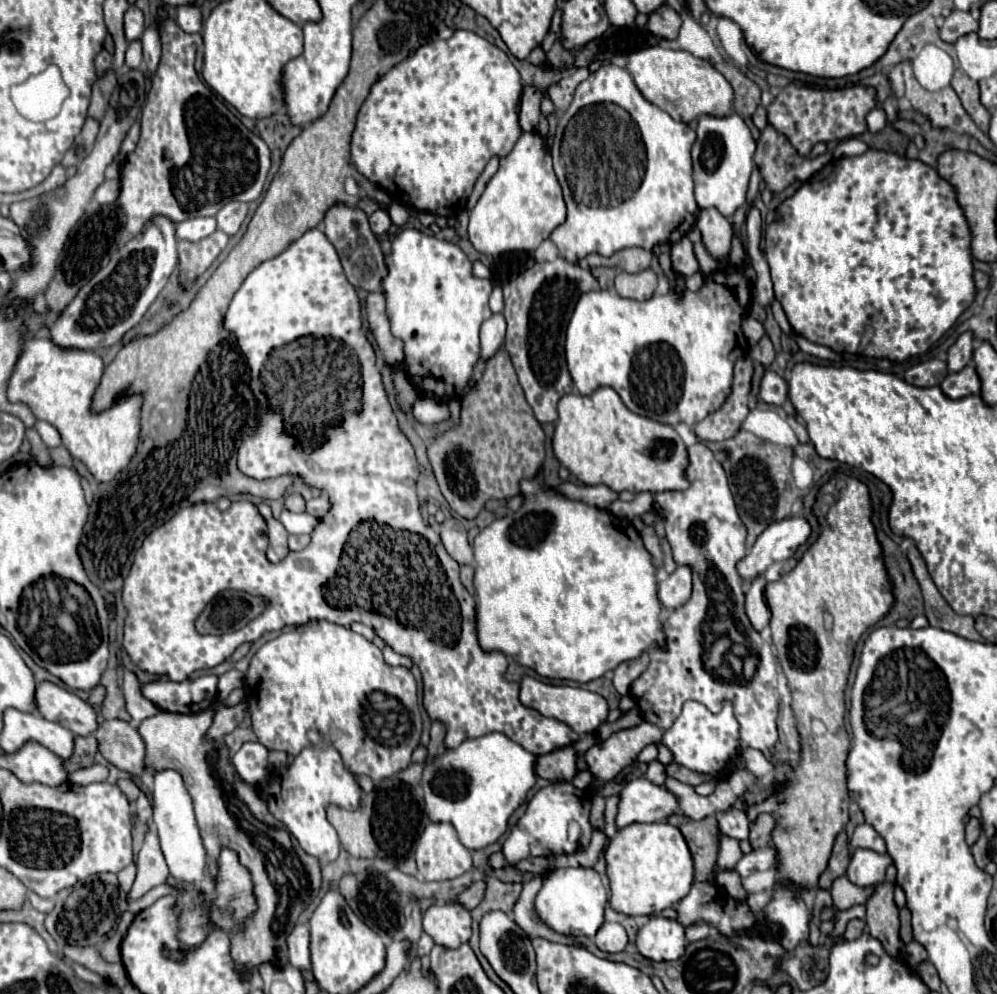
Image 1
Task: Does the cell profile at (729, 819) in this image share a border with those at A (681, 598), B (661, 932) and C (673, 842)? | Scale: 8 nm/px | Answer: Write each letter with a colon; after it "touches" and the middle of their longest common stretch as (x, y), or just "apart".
A: apart
B: apart
C: apart

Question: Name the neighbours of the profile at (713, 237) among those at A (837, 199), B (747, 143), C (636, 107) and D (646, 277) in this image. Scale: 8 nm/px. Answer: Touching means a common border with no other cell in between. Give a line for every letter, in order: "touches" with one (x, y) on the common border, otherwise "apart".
A: apart
B: touches (716, 210)
C: touches (696, 217)
D: apart

